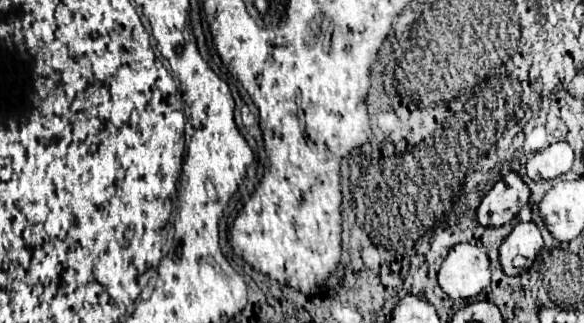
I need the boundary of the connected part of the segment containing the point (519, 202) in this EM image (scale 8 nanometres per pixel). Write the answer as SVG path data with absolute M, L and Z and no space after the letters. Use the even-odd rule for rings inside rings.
M508 173L482 199L480 207L476 209L476 221L482 227L500 227L510 223L518 211L528 205L528 201L530 189L516 173Z

